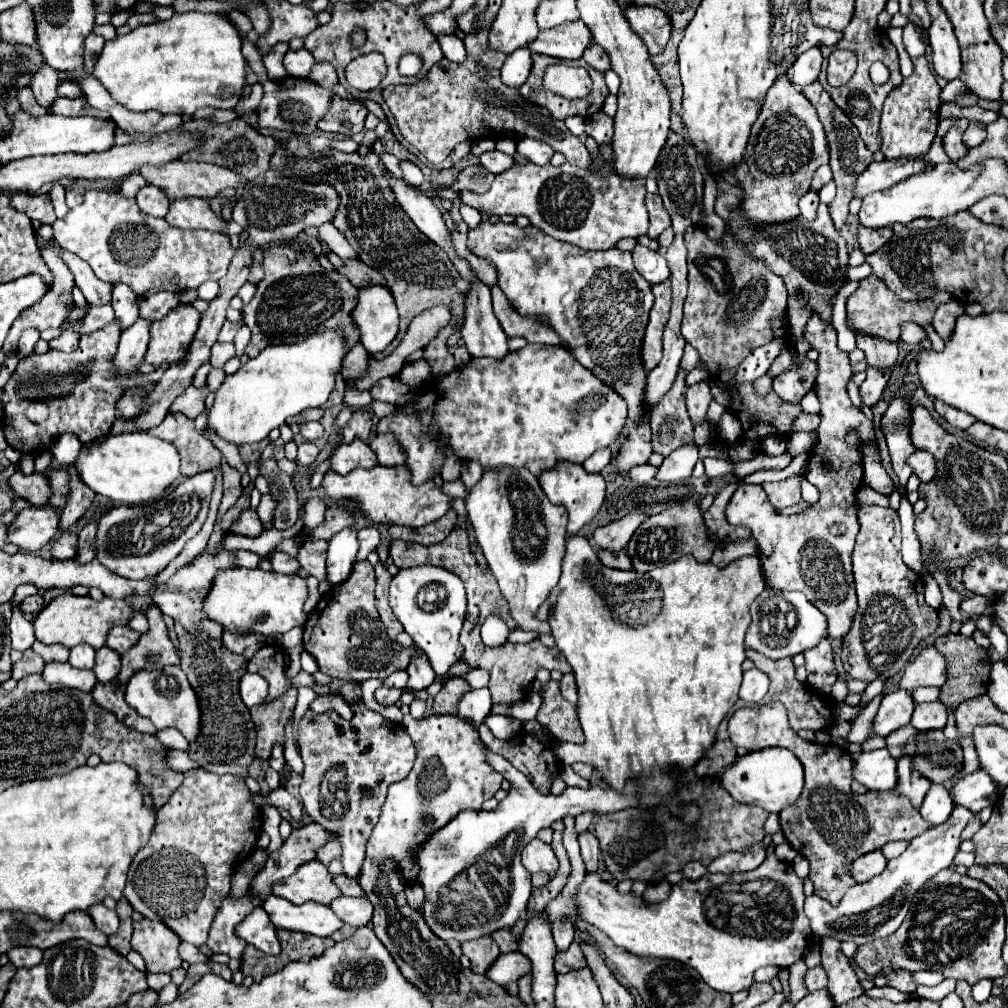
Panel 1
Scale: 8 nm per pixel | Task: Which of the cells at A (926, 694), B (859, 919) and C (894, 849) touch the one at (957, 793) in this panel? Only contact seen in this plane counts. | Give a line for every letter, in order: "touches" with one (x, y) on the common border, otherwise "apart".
A: apart
B: touches (964, 807)
C: apart

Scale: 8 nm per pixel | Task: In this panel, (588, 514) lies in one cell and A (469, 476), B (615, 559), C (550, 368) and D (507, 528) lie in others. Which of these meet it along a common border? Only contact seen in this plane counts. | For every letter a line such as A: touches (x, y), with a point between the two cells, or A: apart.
A: apart
B: apart
C: touches (560, 462)
D: touches (554, 504)

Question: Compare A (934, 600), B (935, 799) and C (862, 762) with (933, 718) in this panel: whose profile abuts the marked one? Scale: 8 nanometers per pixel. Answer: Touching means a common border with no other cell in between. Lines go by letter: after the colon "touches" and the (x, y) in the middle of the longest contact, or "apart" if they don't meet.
A: apart
B: apart
C: apart

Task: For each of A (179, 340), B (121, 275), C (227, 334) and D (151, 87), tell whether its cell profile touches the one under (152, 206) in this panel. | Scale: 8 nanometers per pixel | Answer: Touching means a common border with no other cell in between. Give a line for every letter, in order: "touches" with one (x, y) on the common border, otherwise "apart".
A: apart
B: touches (144, 212)
C: apart
D: apart

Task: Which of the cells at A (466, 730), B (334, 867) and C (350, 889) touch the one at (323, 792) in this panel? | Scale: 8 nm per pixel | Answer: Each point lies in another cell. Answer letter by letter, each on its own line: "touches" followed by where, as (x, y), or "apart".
A: touches (392, 784)
B: touches (340, 854)
C: touches (350, 877)

